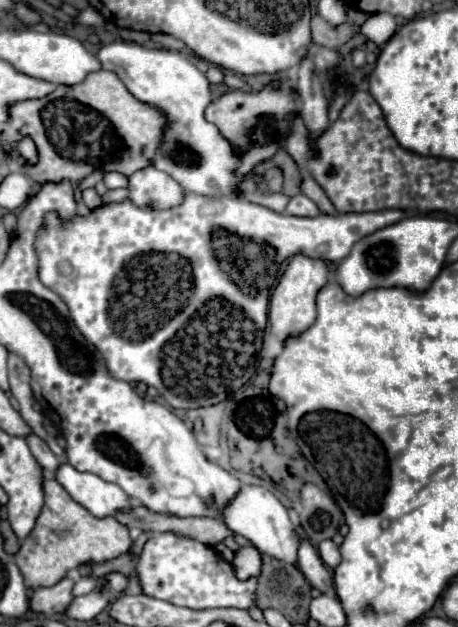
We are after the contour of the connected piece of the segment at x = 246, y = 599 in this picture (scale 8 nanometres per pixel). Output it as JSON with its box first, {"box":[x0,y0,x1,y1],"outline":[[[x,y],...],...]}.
{"box":[136,532,256,610],"outline":[[[174,532],[154,534],[142,548],[136,564],[136,576],[142,586],[142,594],[170,602],[174,606],[186,606],[192,610],[208,608],[240,608],[248,610],[256,606],[256,580],[240,580],[234,574],[232,564],[212,546],[194,538]]]}

